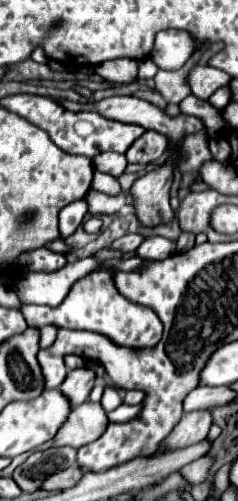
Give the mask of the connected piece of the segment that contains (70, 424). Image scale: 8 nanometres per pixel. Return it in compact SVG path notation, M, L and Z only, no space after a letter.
M84 402L82 406L76 406L70 414L70 418L66 420L66 424L58 430L58 434L48 440L46 444L38 446L36 450L42 448L56 448L56 446L72 446L72 448L80 448L84 444L90 444L92 440L96 440L108 426L108 416L102 410L100 404L94 402Z

